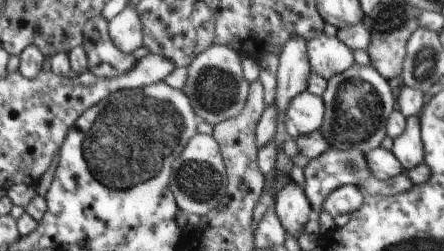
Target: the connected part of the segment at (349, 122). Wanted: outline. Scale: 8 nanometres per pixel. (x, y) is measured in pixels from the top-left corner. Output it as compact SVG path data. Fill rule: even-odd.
M354 62L349 69L327 80L328 84L322 95L325 115L319 130L328 139L329 149L347 149L350 145L366 154L381 145L387 135L383 103L373 86L367 82L381 79L383 76L375 68Z

